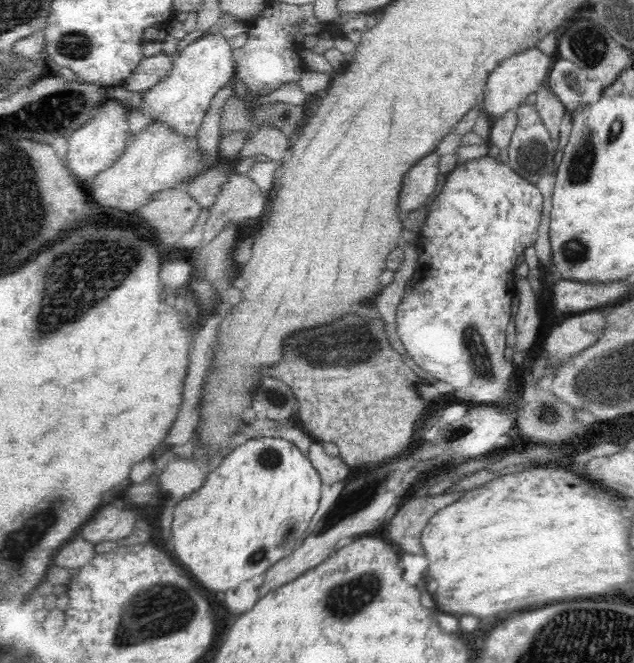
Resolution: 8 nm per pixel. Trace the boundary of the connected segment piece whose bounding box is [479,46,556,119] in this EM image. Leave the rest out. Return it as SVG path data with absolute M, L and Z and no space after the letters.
M537 47L528 48L520 52L520 54L514 54L510 58L504 59L496 69L490 73L488 77L488 84L486 85L485 92L482 94L480 100L480 106L485 106L489 116L491 118L498 119L503 114L506 114L508 110L518 109L519 103L524 100L528 94L537 92L538 87L546 74L549 74L550 69L553 67L554 60L556 60L556 53L545 54Z

